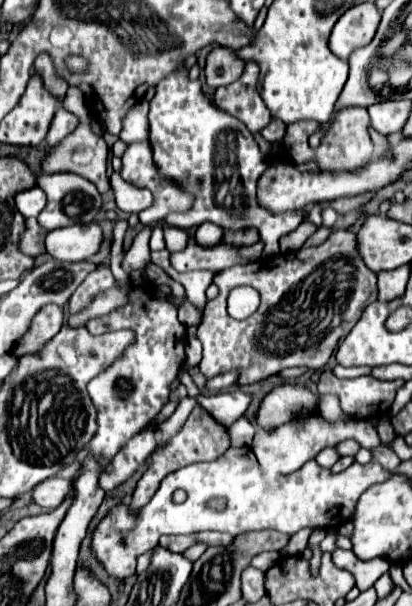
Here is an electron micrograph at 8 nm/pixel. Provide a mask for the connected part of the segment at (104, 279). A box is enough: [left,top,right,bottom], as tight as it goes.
[68,268,116,314]

